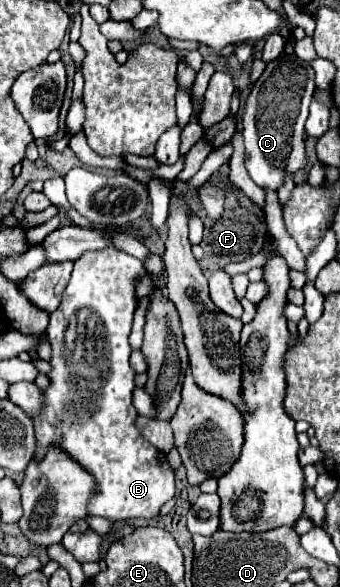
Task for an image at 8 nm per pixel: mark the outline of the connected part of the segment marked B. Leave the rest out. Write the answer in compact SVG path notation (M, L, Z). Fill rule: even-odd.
M114 247L102 251L86 251L82 259L74 261L74 271L70 283L64 291L60 307L50 315L48 341L52 345L52 371L50 389L46 391L46 407L38 419L34 419L36 429L36 457L42 457L50 443L60 443L64 451L86 467L98 481L98 495L88 503L88 515L106 517L110 521L130 519L130 517L156 517L164 503L174 497L174 475L160 469L158 451L154 445L142 439L140 431L134 427L134 417L138 415L132 405L134 389L134 369L128 363L130 357L130 327L132 315L136 311L136 287L148 275L142 261L126 255Z

